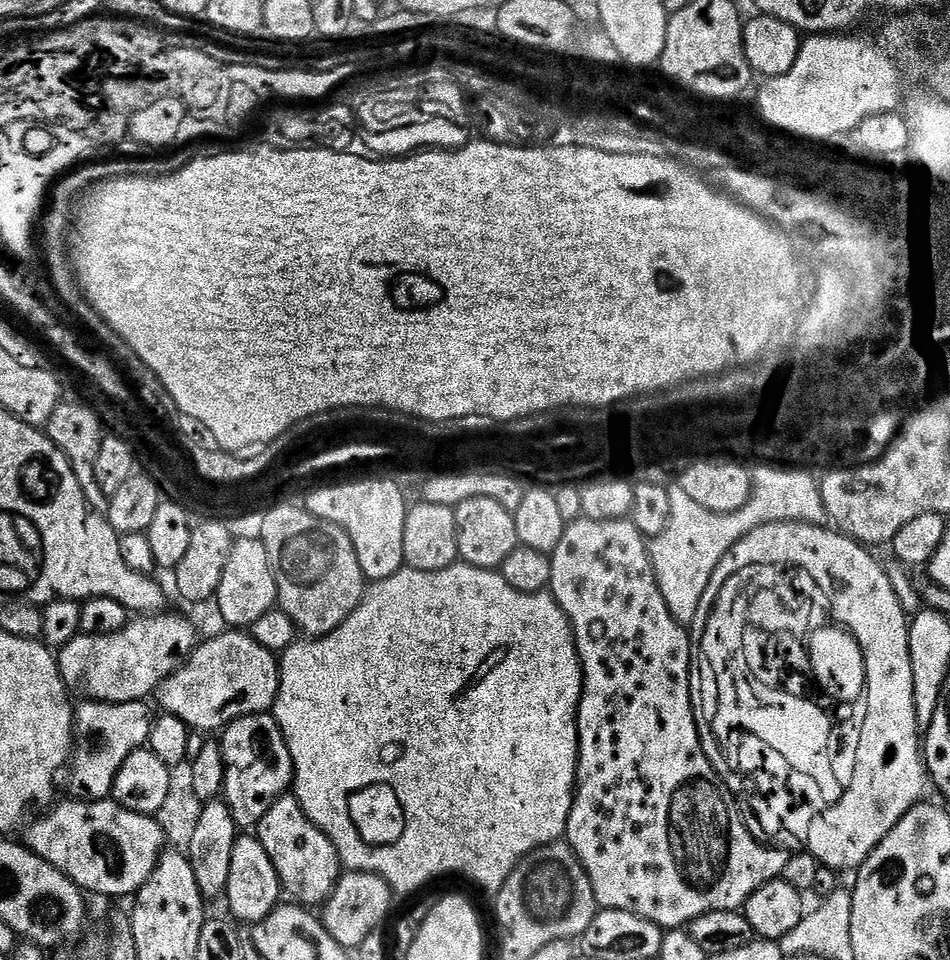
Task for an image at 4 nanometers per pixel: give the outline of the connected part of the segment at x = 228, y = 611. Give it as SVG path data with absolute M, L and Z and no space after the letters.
M237 539L232 546L232 553L226 562L226 570L222 574L222 582L214 597L214 604L220 607L220 616L225 625L236 630L247 629L262 614L273 611L277 607L276 583L272 577L272 567L268 565L268 555L259 539Z

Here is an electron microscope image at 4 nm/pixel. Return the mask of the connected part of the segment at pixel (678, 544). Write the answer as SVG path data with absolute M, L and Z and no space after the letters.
M760 466L757 472L751 473L752 478L752 497L746 502L746 506L742 506L742 510L734 510L730 514L714 514L710 510L706 510L706 506L698 506L698 502L694 502L694 498L687 496L678 486L672 486L668 488L670 494L670 522L666 526L666 530L662 530L662 534L658 534L650 544L650 555L652 557L652 569L656 575L656 581L662 592L662 598L666 600L666 606L670 610L670 614L673 616L679 624L685 626L692 626L692 623L697 620L702 612L702 605L704 604L704 595L706 594L706 586L710 586L710 578L714 574L714 570L722 562L722 558L729 552L733 546L741 540L746 534L750 534L754 530L758 530L758 526L763 524L777 524L778 522L794 522L795 524L815 524L817 526L823 525L828 520L826 514L826 506L822 502L822 494L820 493L820 480L817 477L812 477L808 472L800 472L804 470L794 470L798 472L787 472L789 470L784 466Z

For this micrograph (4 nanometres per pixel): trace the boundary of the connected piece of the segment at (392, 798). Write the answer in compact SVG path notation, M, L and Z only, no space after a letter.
M463 562L451 564L448 568L443 568L437 572L423 572L410 567L403 567L390 578L375 581L365 591L364 598L360 605L338 626L329 636L319 638L304 638L299 642L293 642L290 647L279 657L280 662L280 689L276 695L274 705L274 715L276 724L282 730L286 746L290 750L292 759L292 788L296 800L300 803L300 809L308 816L308 820L316 828L328 836L336 854L340 858L341 865L350 872L369 872L378 878L385 880L393 893L416 892L423 884L428 884L431 880L436 880L439 876L448 876L451 872L457 872L460 876L469 876L476 884L481 884L489 894L500 891L500 887L506 882L506 878L514 869L516 863L523 856L530 855L534 850L538 850L547 844L557 843L568 831L568 819L572 803L576 797L576 767L580 757L580 739L578 738L578 710L580 709L580 699L584 689L584 672L580 668L580 655L576 652L576 639L572 637L572 627L568 624L566 614L558 606L558 602L547 591L542 591L536 596L522 594L514 590L504 581L504 577L499 571L490 568L475 568Z

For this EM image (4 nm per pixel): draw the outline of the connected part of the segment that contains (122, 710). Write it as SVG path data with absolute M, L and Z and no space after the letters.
M80 702L74 708L74 755L70 760L72 777L68 780L69 797L94 801L107 800L112 795L112 787L116 781L118 770L130 758L130 754L141 751L148 743L148 735L152 729L154 712L148 709L144 702L135 704L97 704L95 702Z

